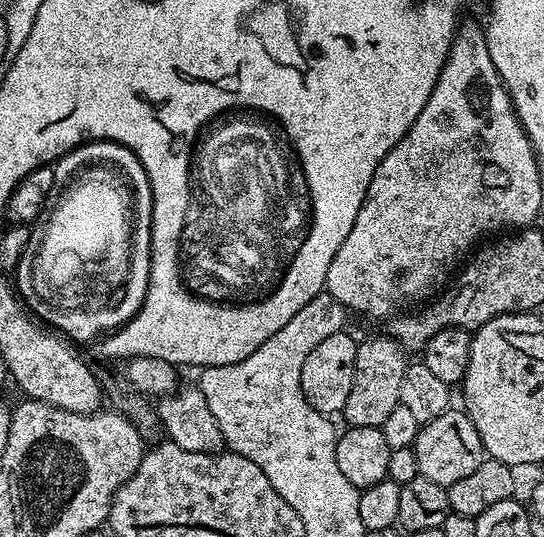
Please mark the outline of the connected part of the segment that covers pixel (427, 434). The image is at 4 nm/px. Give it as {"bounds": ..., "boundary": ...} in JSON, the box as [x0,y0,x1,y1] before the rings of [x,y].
{"bounds":[411,407,487,487],"boundary":[[[451,407],[443,415],[424,422],[411,448],[418,474],[446,487],[473,474],[475,467],[479,467],[479,463],[487,459],[485,448],[479,439],[479,431],[475,431],[475,423],[468,413],[457,407]]]}

